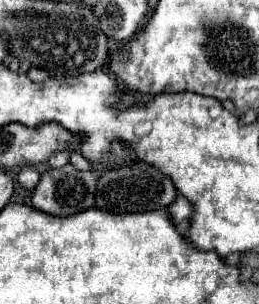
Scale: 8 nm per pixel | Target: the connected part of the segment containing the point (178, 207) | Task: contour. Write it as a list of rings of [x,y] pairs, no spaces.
[[[178,195],[178,201],[174,201],[172,207],[168,207],[168,213],[170,213],[174,223],[180,223],[182,219],[190,217],[192,211],[194,211],[194,205],[184,195]]]

